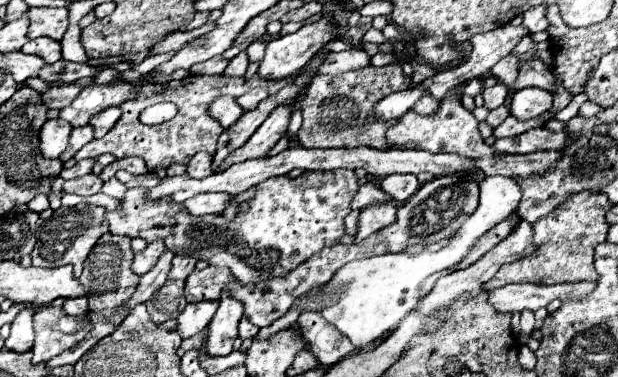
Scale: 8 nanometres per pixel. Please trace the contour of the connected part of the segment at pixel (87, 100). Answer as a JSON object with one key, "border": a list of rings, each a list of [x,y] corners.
{"border":[[[118,82],[114,86],[102,84],[82,88],[80,94],[74,98],[74,102],[68,108],[60,110],[58,118],[66,120],[72,126],[86,126],[90,116],[110,106],[120,106],[122,102],[134,98],[140,88],[142,88],[140,84],[124,84],[124,82]]]}

